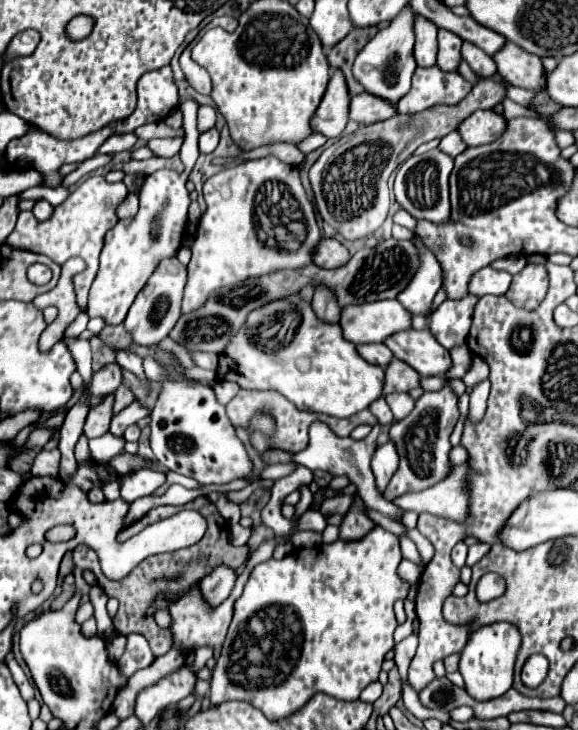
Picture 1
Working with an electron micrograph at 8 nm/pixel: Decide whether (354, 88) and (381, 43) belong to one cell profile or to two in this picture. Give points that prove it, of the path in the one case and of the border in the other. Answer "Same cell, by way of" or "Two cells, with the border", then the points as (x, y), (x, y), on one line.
Two cells, with the border (364, 92), (363, 86), (353, 77), (352, 66), (359, 51), (371, 41), (378, 31)

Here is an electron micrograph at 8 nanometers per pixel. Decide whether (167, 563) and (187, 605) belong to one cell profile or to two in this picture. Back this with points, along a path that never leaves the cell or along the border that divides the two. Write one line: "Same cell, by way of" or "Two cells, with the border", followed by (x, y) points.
Two cells, with the border (168, 597), (171, 600), (176, 599), (179, 595), (187, 594), (190, 588), (198, 586)

